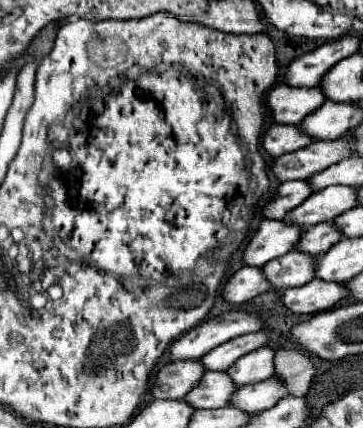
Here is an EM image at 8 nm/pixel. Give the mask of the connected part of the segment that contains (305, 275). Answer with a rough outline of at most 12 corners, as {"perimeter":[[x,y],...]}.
{"perimeter":[[294,254],[264,264],[274,290],[314,278],[314,258]]}

